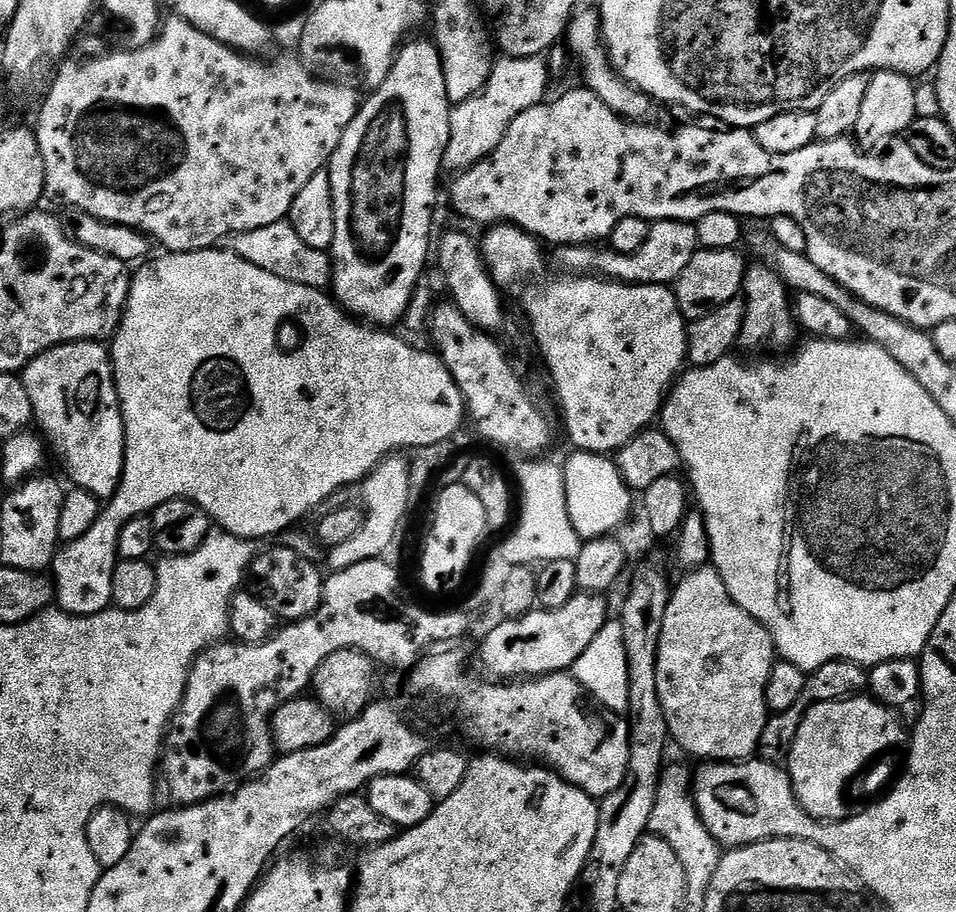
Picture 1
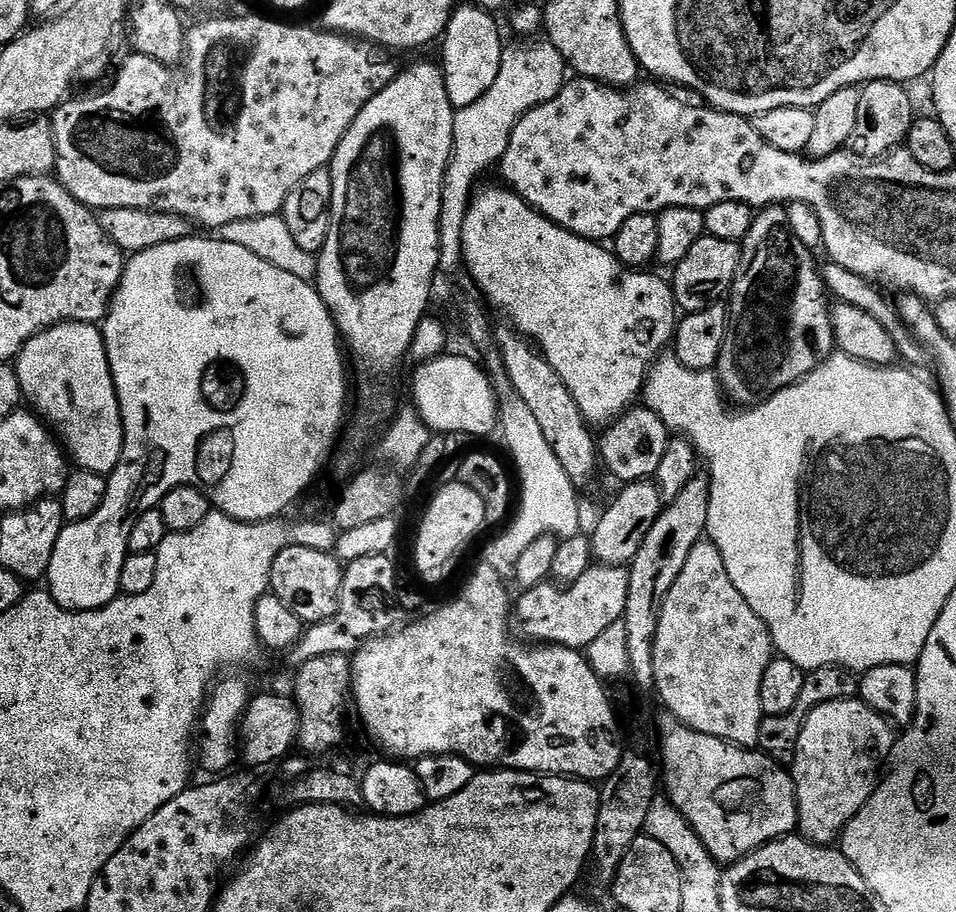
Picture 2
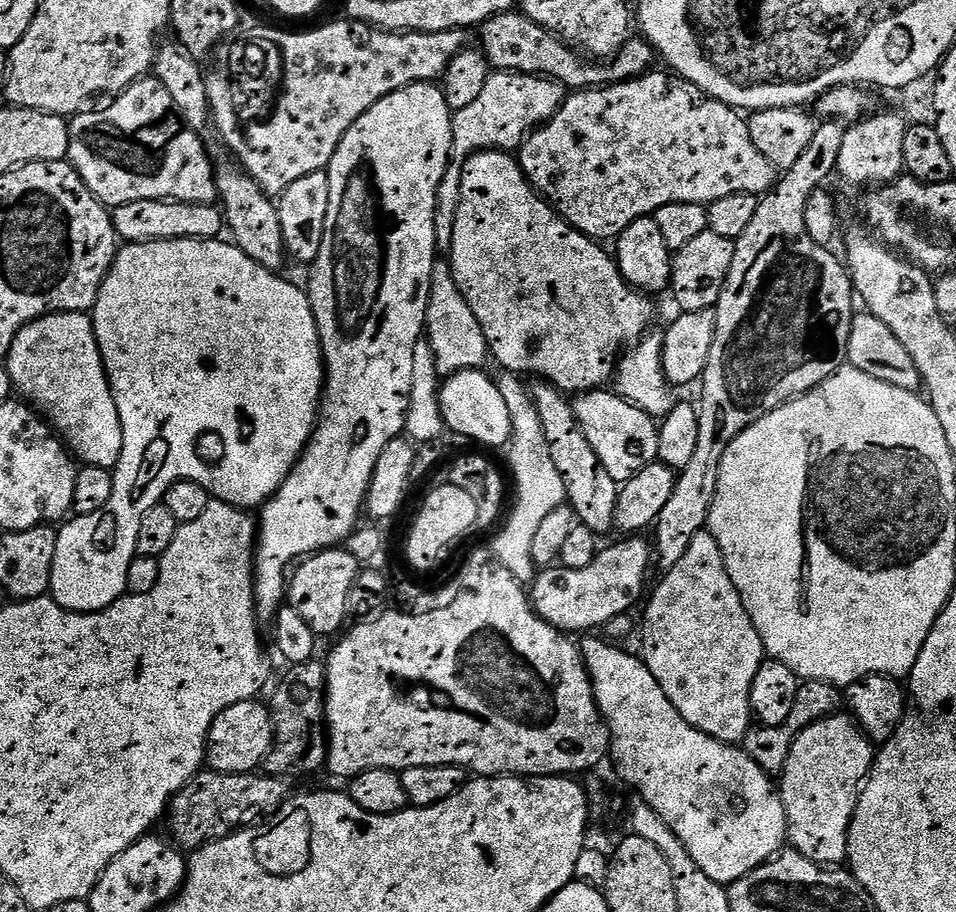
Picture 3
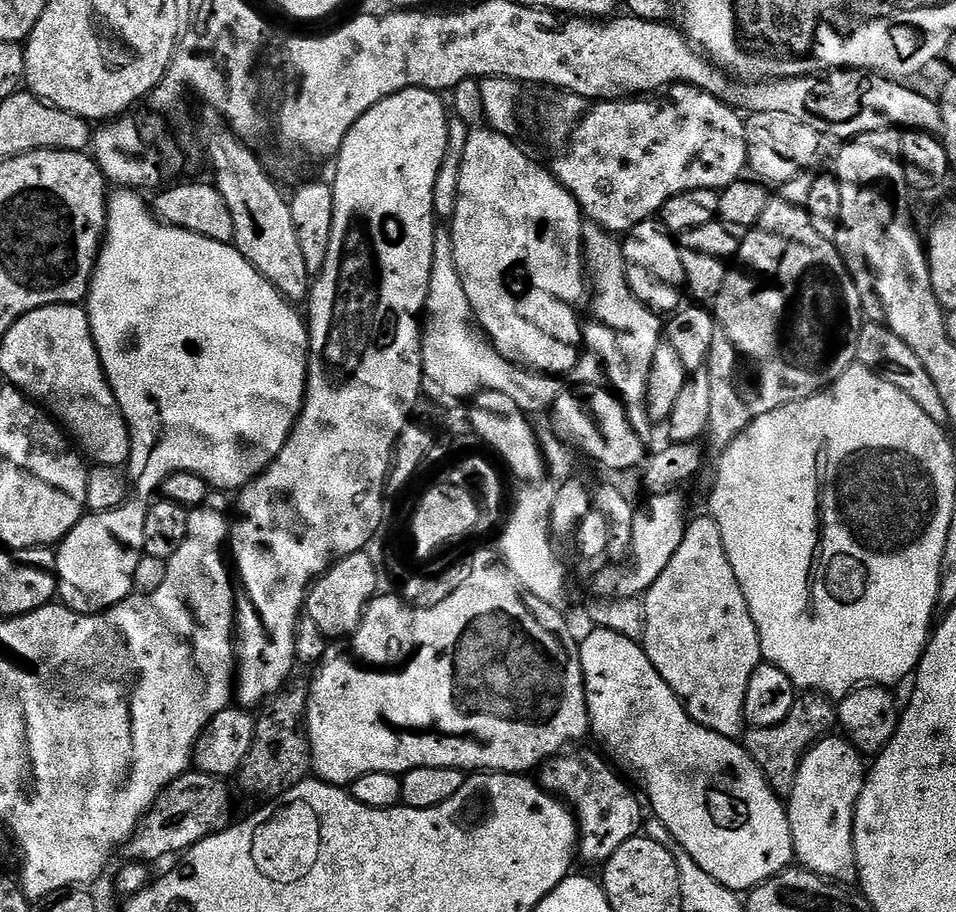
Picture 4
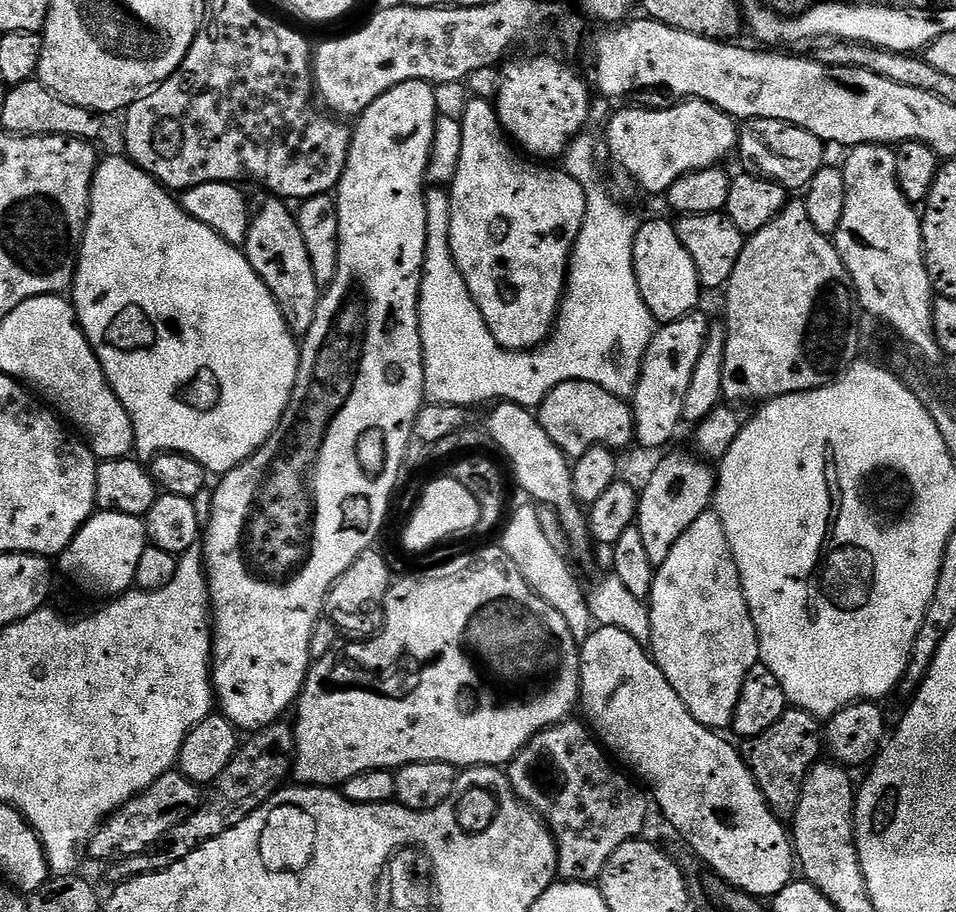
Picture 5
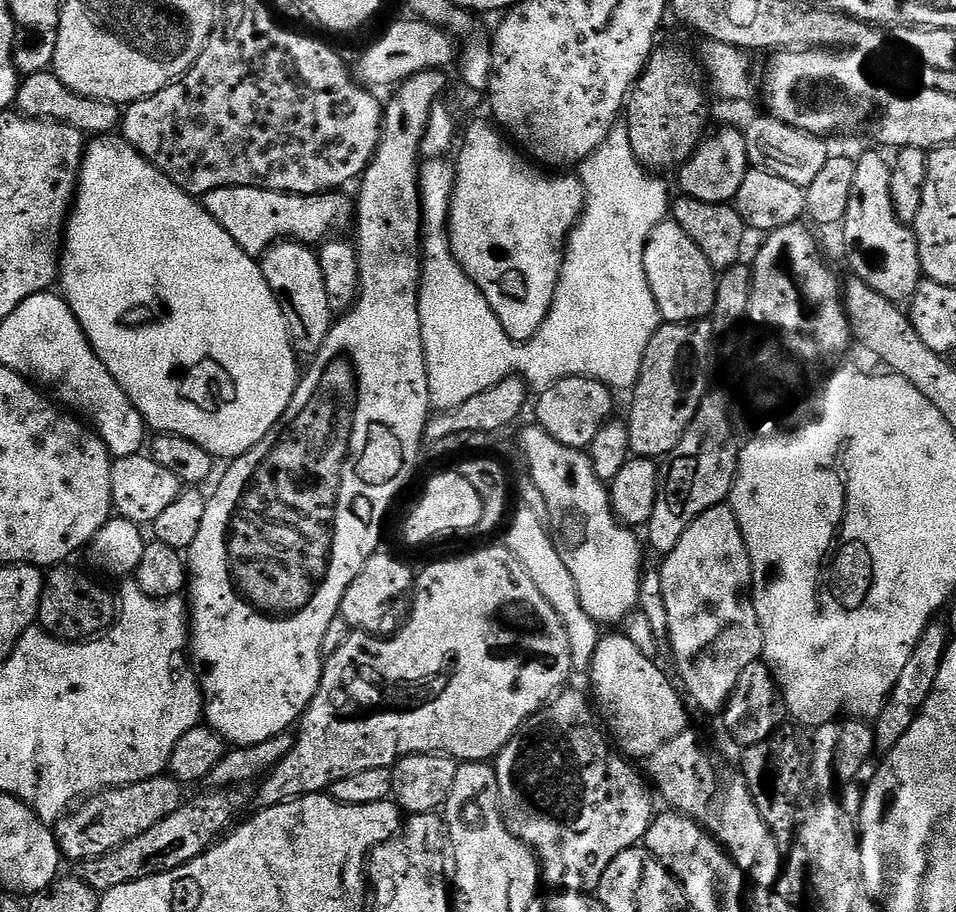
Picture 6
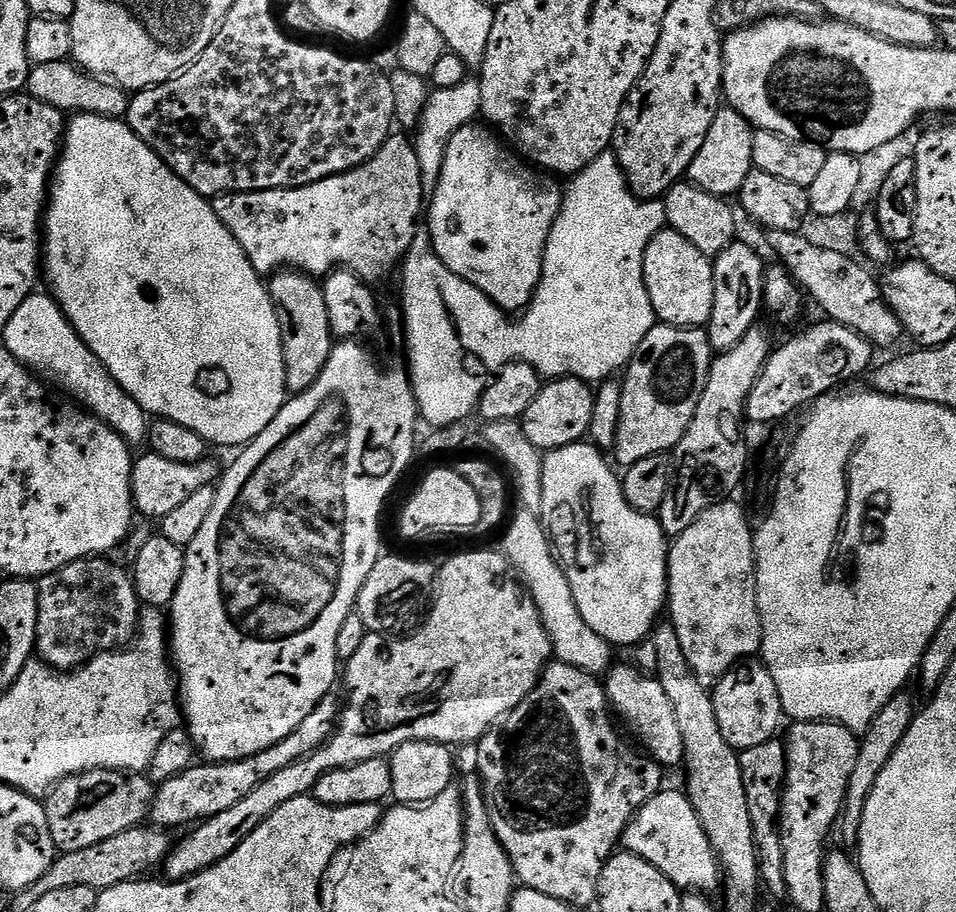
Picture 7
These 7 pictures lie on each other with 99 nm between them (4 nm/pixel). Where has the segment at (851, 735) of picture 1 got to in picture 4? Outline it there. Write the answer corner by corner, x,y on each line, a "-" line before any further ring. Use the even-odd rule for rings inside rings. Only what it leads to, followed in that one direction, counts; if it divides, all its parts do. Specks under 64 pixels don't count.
829,734
804,753
792,792
786,797
792,851
799,867
845,886
857,883
854,830
856,803
866,779
865,757
847,738

